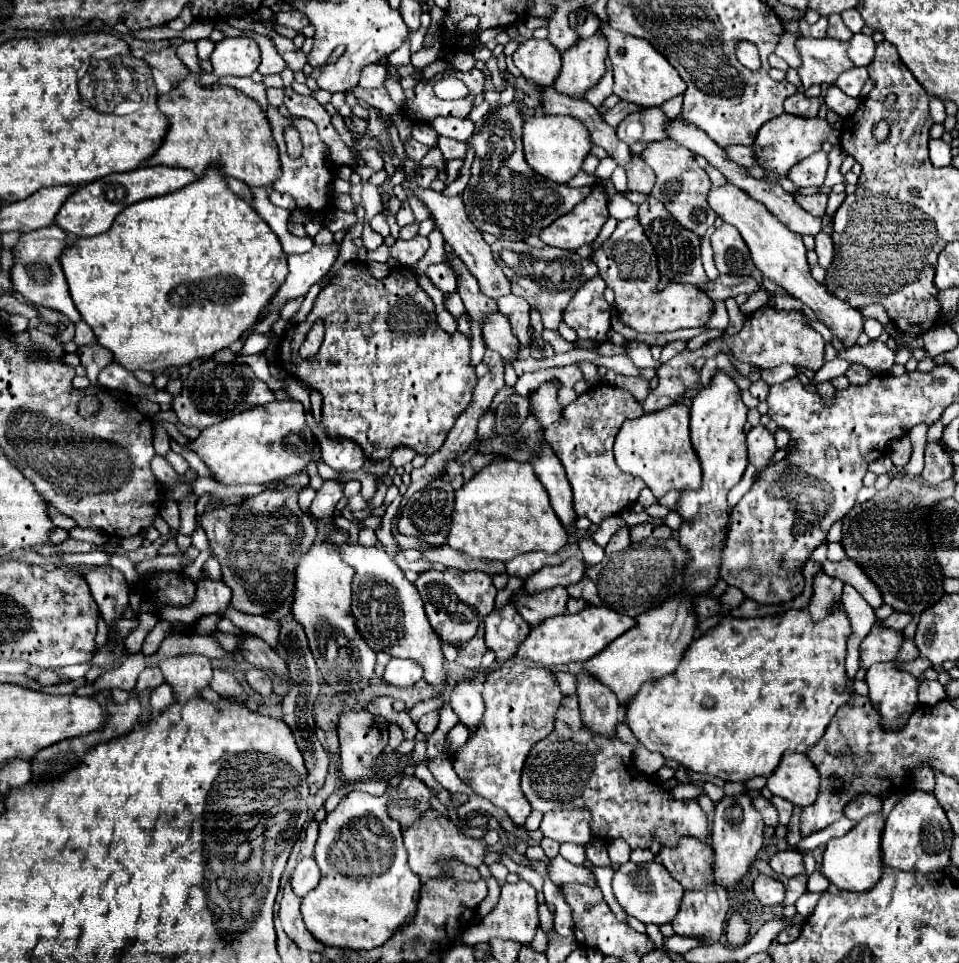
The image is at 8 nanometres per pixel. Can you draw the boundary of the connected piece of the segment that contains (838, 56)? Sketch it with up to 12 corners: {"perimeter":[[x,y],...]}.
{"perimeter":[[798,37],[804,89],[854,67],[848,43]]}

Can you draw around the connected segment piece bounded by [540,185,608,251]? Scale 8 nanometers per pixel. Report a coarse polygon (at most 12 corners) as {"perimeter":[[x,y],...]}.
{"perimeter":[[600,187],[540,231],[550,247],[590,245],[608,219]]}

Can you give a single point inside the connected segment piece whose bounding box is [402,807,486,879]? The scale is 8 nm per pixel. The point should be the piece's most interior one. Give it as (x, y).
(432, 835)

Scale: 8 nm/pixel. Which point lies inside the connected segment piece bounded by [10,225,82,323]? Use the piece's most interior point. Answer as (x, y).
(36, 274)

